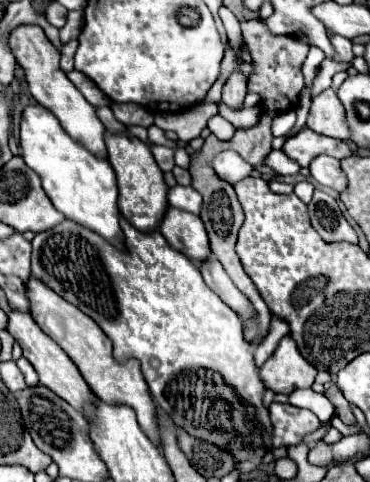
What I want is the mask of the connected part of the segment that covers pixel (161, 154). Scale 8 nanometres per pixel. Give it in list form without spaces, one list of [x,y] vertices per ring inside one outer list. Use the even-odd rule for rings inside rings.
[[[153,145],[151,147],[151,151],[153,151],[153,155],[155,155],[155,159],[157,159],[157,163],[159,163],[159,167],[161,167],[161,171],[171,171],[173,167],[175,167],[175,161],[173,161],[173,151],[169,149],[169,147],[161,147],[161,145]]]

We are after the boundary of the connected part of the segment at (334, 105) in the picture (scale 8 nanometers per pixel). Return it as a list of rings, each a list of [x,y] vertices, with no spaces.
[[[325,89],[321,95],[311,99],[307,127],[313,131],[319,131],[321,135],[329,135],[329,137],[345,139],[345,141],[351,139],[345,107],[341,105],[335,89]]]

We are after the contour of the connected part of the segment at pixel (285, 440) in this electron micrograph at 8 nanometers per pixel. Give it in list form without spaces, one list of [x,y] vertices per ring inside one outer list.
[[[271,403],[269,407],[273,419],[273,447],[297,445],[305,435],[311,435],[319,427],[317,415],[309,409],[295,407],[291,403]]]

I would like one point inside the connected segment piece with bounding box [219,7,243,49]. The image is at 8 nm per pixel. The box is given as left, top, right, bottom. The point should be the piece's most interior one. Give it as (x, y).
(229, 20)

